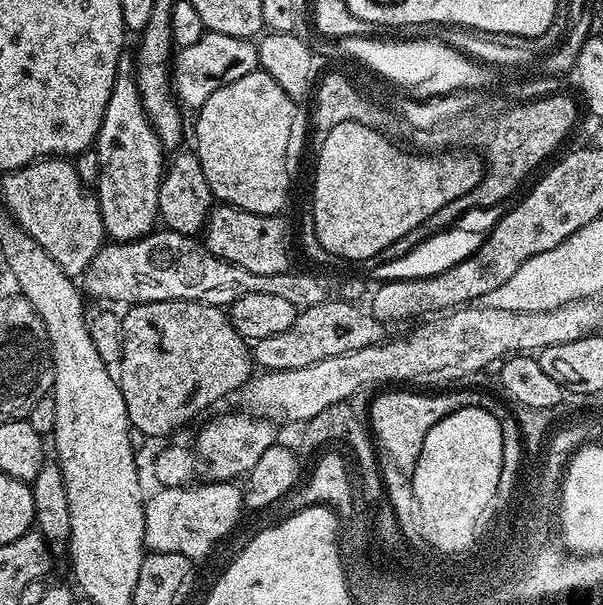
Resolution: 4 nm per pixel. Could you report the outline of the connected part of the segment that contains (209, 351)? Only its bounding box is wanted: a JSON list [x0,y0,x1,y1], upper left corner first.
[117,299,253,437]

